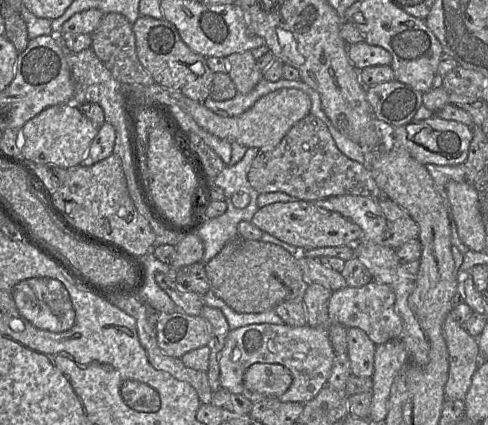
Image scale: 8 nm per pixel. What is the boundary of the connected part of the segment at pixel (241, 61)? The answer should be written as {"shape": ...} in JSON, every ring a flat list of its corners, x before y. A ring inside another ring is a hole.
{"shape":[[251,50,234,53,226,57,229,62,229,76,241,94,250,93,263,79,263,73,256,65]]}

